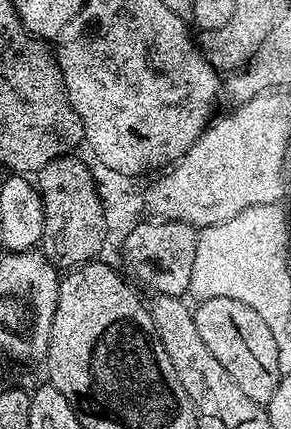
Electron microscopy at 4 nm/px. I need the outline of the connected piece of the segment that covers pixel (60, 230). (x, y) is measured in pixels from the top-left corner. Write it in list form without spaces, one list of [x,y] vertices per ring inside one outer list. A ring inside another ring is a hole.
[[[77,154],[60,156],[36,173],[35,183],[43,202],[40,251],[61,270],[72,270],[80,264],[96,261],[103,249],[107,227],[90,165],[84,164]]]

